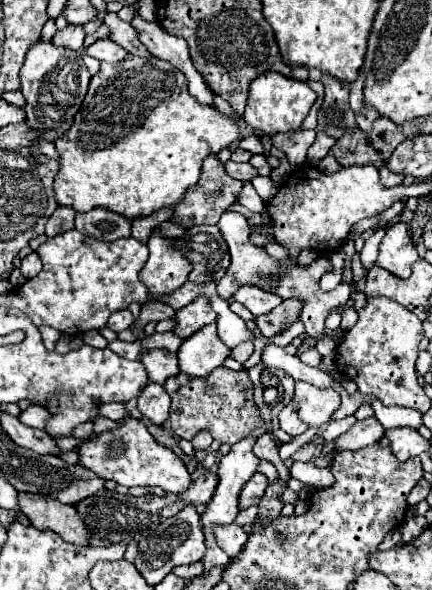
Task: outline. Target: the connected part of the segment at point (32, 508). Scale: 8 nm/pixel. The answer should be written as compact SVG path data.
M21 492L17 496L19 510L29 518L29 522L39 530L53 530L63 540L71 544L89 544L89 532L75 512L73 506L61 504L59 500L43 494Z

